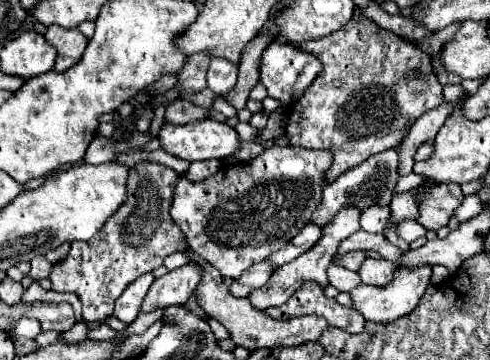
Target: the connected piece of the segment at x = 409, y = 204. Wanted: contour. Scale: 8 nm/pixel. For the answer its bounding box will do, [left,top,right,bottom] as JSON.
[383,183,425,251]

